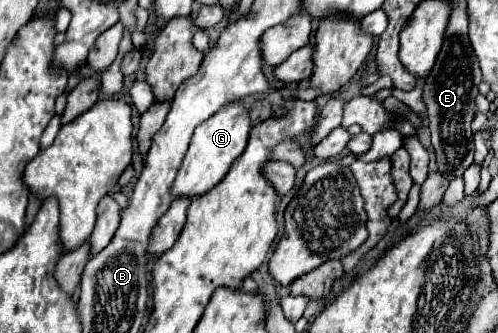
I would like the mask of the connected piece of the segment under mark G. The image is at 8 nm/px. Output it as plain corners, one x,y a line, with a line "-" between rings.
230,103
230,107
222,107
218,115
212,115
206,123
198,125
198,129
192,135
190,147
182,159
182,165
178,167
176,179
170,187
172,199
180,197
200,197
210,191
210,187
216,187
228,173
230,165
234,163
236,157
242,155
248,143
248,133
250,133
250,115
244,115
244,107
240,103

